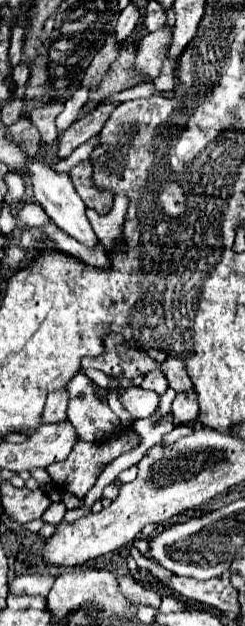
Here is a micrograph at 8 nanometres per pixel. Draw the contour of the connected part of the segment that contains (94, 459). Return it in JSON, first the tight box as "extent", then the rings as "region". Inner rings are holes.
{"extent":[45,429,141,497],"region":[[[119,429],[119,431],[115,431],[109,439],[105,439],[103,443],[85,443],[83,439],[77,437],[77,443],[73,445],[73,451],[69,453],[69,457],[63,459],[63,461],[59,461],[59,463],[47,465],[45,471],[49,473],[51,481],[53,481],[57,487],[69,491],[69,493],[75,495],[75,497],[85,497],[87,491],[95,485],[95,481],[97,481],[99,473],[103,471],[103,467],[105,467],[107,463],[111,463],[115,457],[119,457],[121,453],[131,451],[131,449],[137,447],[139,443],[141,443],[139,435],[135,435],[131,429]]]}

